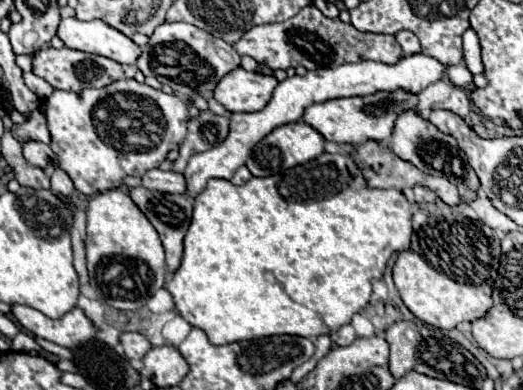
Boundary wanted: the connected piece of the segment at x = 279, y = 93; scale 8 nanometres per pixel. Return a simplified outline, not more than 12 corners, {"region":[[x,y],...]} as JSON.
{"region":[[423,53],[293,75],[261,111],[231,113],[227,139],[189,159],[185,193],[231,179],[249,149],[313,103],[445,77]]}

